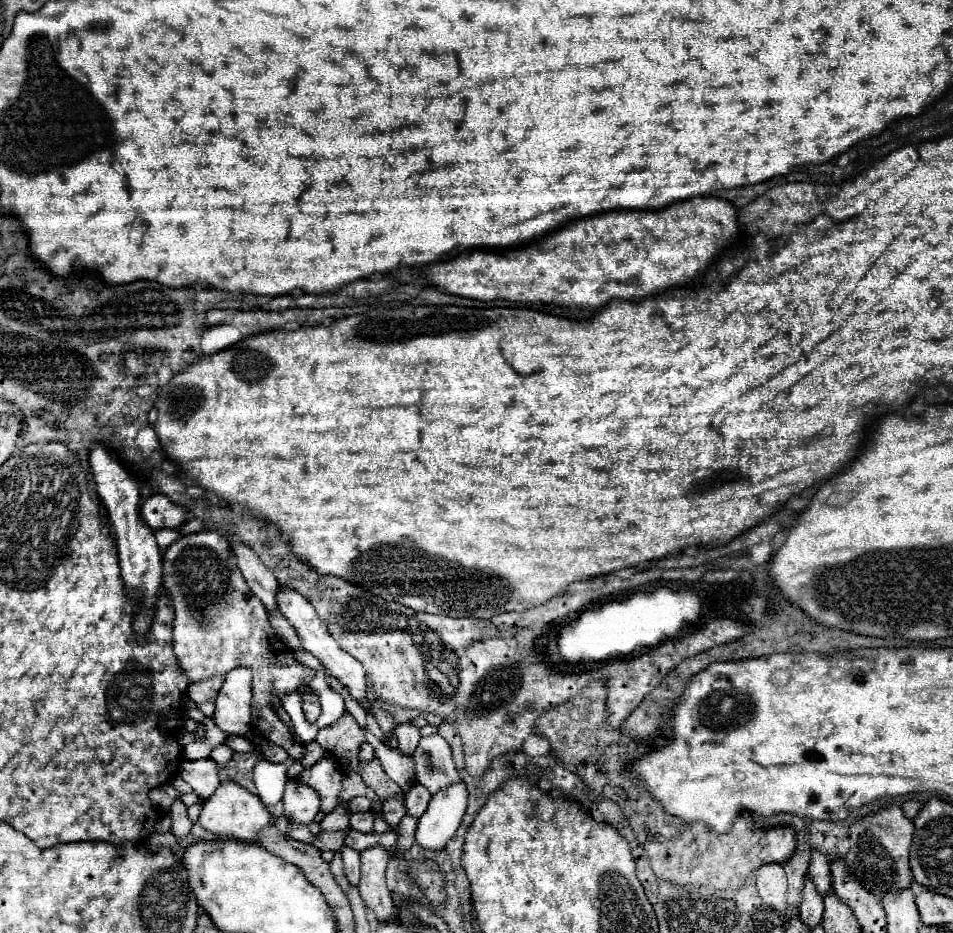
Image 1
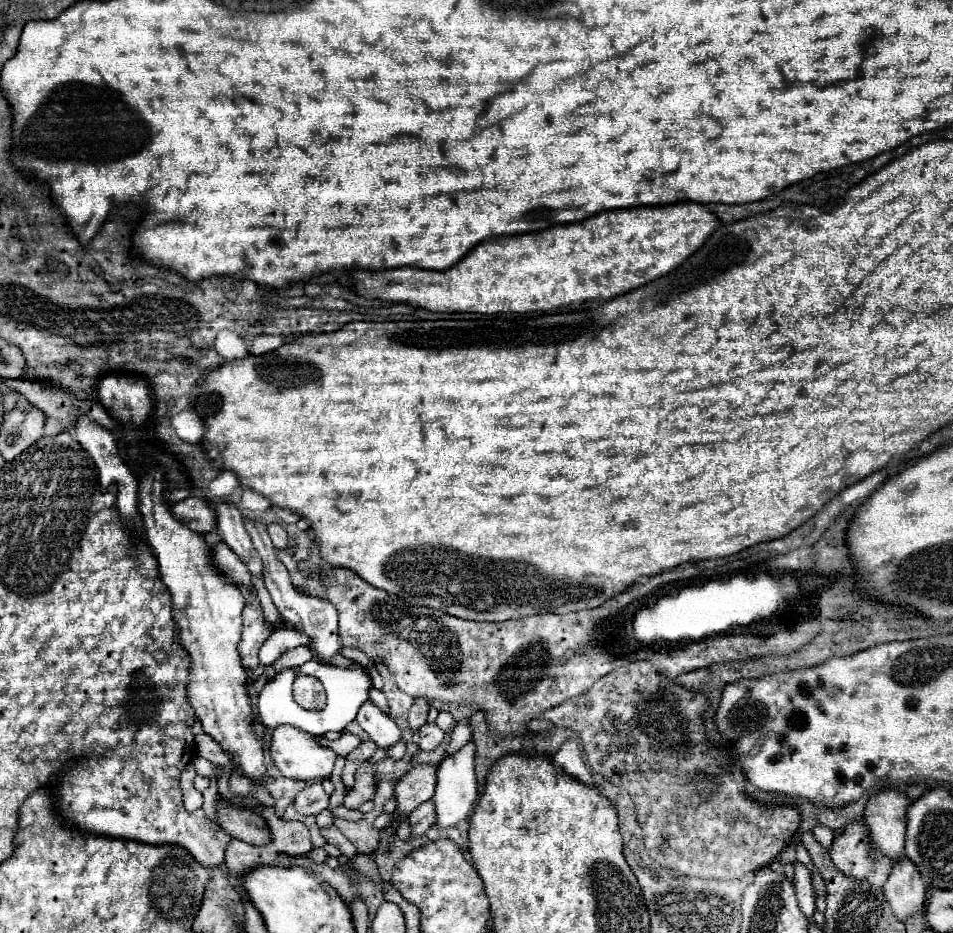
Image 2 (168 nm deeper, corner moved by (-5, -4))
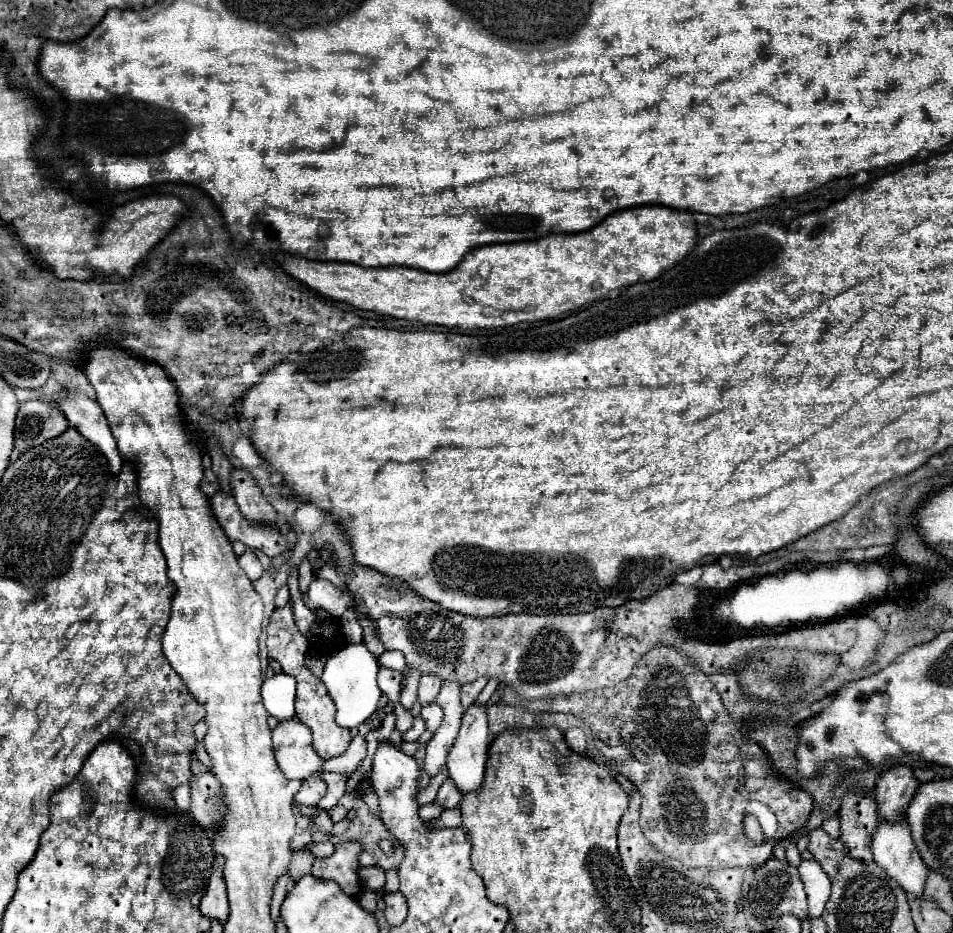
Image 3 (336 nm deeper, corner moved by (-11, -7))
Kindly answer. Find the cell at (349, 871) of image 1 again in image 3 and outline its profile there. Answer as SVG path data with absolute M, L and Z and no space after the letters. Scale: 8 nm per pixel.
M320 811L318 817L314 817L314 823L316 823L316 829L318 829L318 831L332 835L332 827L334 827L334 823L332 823L332 819L328 817L326 811Z

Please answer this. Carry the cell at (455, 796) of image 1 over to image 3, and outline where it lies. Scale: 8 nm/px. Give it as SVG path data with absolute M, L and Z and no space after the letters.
M468 707L468 711L462 717L460 733L448 753L448 777L454 781L462 797L470 791L480 791L484 783L484 769L486 769L486 751L488 751L490 739L488 739L488 723L486 723L486 711L484 707Z

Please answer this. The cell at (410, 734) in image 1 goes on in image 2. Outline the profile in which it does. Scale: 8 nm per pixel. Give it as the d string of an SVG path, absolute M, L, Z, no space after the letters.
M416 698L412 708L410 708L410 728L412 730L420 730L422 724L426 724L428 718L428 710L430 710L430 700L428 698Z

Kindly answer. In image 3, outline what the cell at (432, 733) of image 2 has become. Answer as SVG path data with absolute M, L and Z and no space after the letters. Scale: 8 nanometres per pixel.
M432 703L432 705L428 705L428 709L422 709L422 719L426 723L426 729L436 733L436 729L442 725L444 713L442 713L442 709L436 703Z

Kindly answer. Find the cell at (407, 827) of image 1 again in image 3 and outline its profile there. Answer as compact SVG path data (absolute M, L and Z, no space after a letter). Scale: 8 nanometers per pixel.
M444 781L438 795L436 795L436 805L440 805L442 809L456 809L460 805L460 793L456 793L456 785L452 785L452 781Z

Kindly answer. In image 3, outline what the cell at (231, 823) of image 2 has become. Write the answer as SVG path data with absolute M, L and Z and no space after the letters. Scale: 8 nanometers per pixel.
M212 773L204 775L192 775L190 779L192 785L192 805L190 805L190 815L194 817L196 823L202 827L218 827L220 821L226 815L226 805L222 801L222 785Z

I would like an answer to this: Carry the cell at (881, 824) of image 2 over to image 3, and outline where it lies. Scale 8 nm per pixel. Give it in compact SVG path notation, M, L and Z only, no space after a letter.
M896 765L884 771L878 777L874 789L880 819L886 819L890 823L904 821L904 809L910 805L918 787L920 783L916 781L912 769L906 765Z

